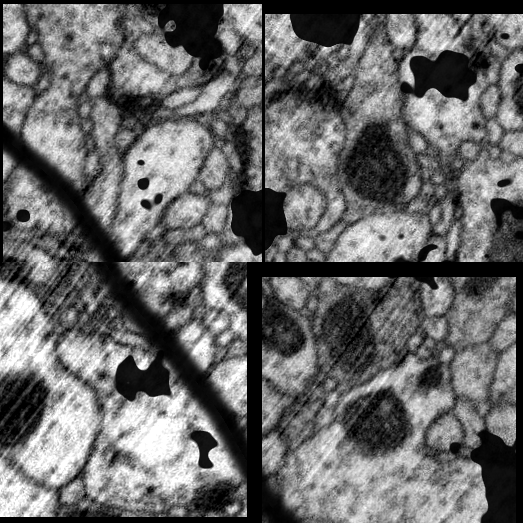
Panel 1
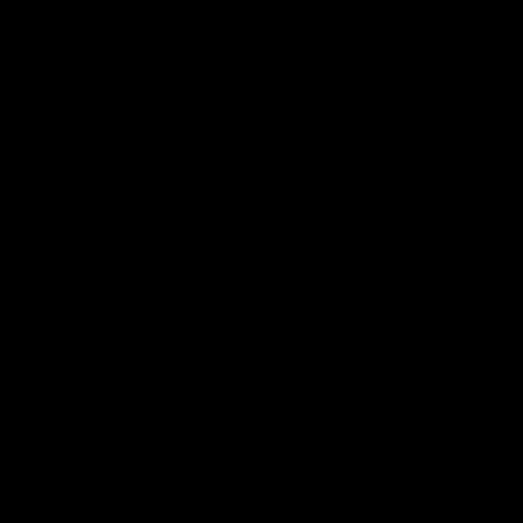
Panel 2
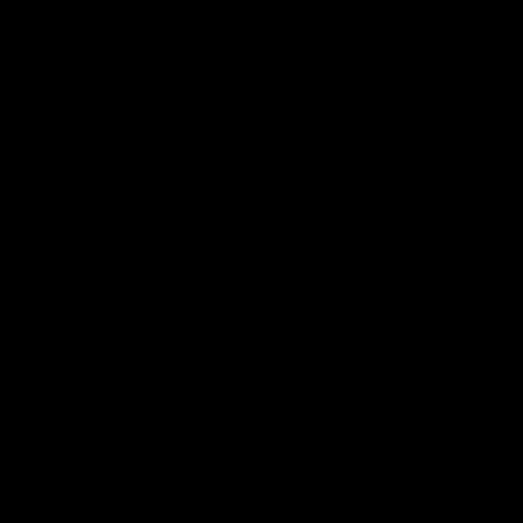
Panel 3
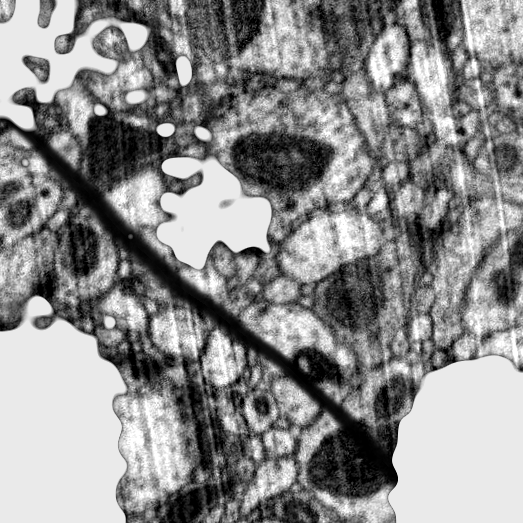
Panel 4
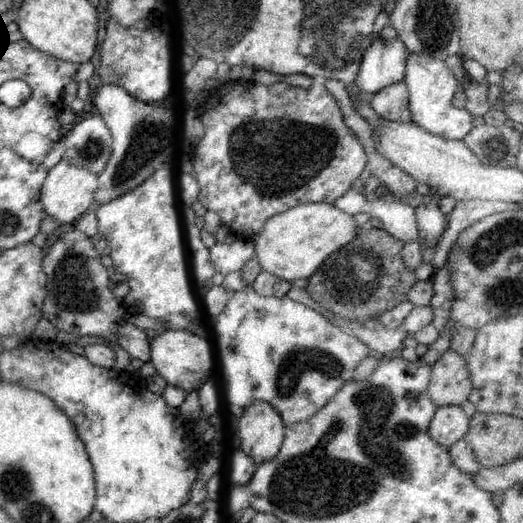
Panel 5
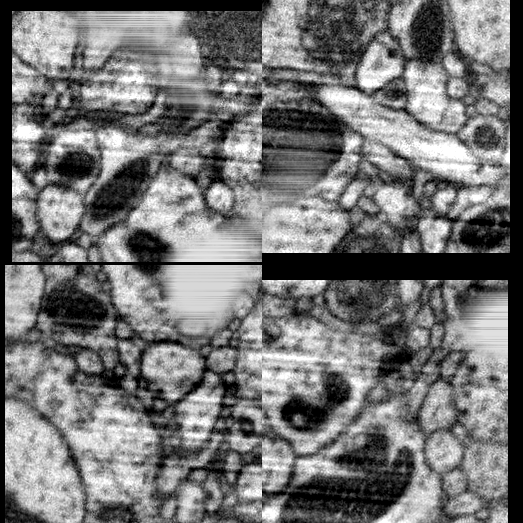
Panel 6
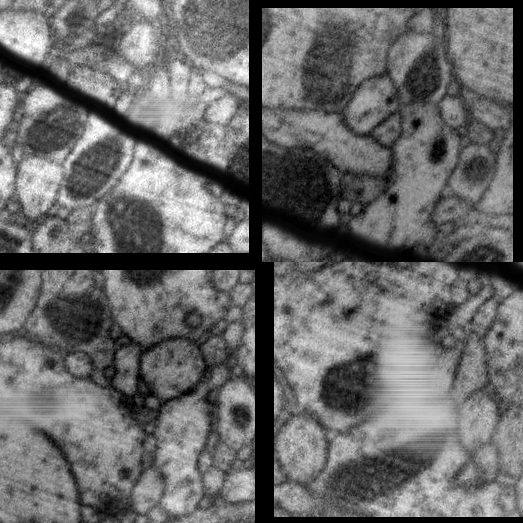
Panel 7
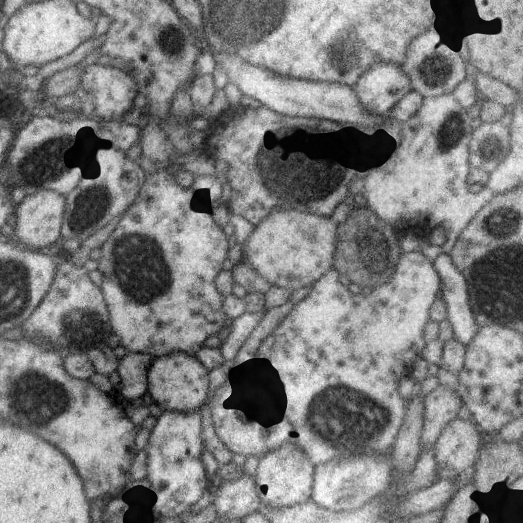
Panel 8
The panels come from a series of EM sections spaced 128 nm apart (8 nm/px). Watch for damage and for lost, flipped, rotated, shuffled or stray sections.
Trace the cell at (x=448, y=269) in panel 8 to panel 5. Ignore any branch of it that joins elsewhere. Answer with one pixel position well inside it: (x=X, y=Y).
(x=431, y=224)

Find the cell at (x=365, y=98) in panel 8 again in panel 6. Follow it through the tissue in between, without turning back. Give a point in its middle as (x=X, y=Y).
(x=381, y=60)

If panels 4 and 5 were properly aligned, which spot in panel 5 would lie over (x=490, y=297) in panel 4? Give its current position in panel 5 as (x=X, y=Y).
(x=493, y=284)

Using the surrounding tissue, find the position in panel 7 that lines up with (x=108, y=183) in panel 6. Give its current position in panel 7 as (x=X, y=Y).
(x=93, y=144)

